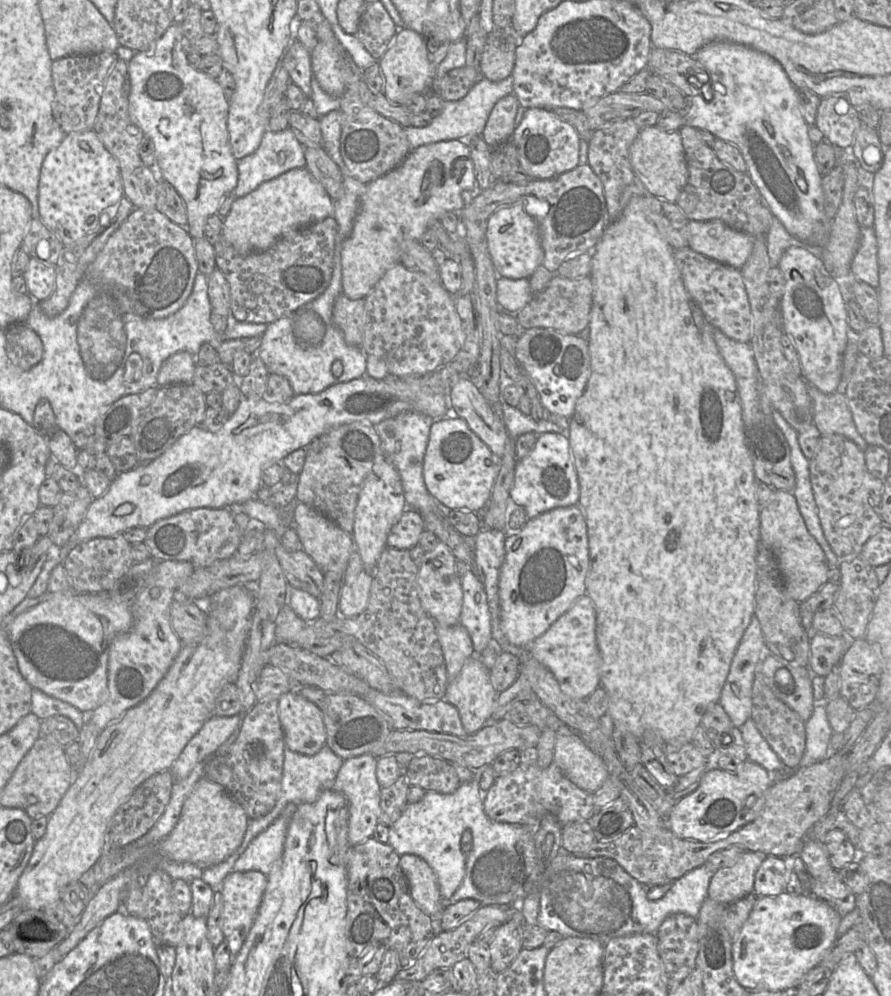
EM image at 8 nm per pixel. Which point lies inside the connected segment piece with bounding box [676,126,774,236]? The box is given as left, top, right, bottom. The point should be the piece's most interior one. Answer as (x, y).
(714, 191)

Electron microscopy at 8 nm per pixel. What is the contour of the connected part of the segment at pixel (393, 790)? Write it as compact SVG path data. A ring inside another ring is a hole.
M402 776L388 787L381 788L379 823L391 827L407 806L409 783Z

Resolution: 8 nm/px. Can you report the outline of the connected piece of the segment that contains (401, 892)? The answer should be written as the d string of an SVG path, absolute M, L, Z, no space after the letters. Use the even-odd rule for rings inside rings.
M370 837L352 846L347 863L347 876L345 934L350 958L359 958L369 945L380 941L388 949L398 953L402 969L411 966L434 938L436 929L433 919L426 915L411 897L407 880L400 867L400 855L388 843L383 844Z

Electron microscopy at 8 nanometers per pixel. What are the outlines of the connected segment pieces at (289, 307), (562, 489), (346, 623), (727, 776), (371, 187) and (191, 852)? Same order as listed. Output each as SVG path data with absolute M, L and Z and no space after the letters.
M327 217L286 233L265 251L247 255L240 255L222 233L212 238L216 266L230 287L230 315L240 322L271 324L318 298L332 278L337 232L336 220Z
M555 432L537 435L533 450L516 463L511 503L521 506L532 519L553 508L576 505L579 498L580 482L569 439Z
M386 547L374 569L366 609L356 617L336 615L331 621L316 619L309 623L296 636L300 647L329 658L346 637L353 637L383 662L401 693L422 702L444 698L448 684L444 655L436 623L420 602L417 574L418 564L408 550Z
M747 759L735 772L708 770L697 788L674 804L666 824L679 838L707 842L726 836L754 821L761 813L773 776L762 766Z
M446 140L436 143L422 145L418 148L413 149L406 158L394 169L379 177L378 179L366 184L366 189L360 198L358 214L355 217L353 228L350 235L342 244L341 250L341 264L342 264L342 290L343 294L352 299L365 298L375 287L377 282L383 276L383 274L399 263L401 244L406 240L417 240L427 231L428 224L432 220L438 220L438 218L447 212L459 212L468 199L475 194L475 168L471 158L470 150L465 140Z
M206 778L197 781L185 800L172 831L158 843L161 854L203 870L230 856L242 843L249 818L242 806L220 784Z

